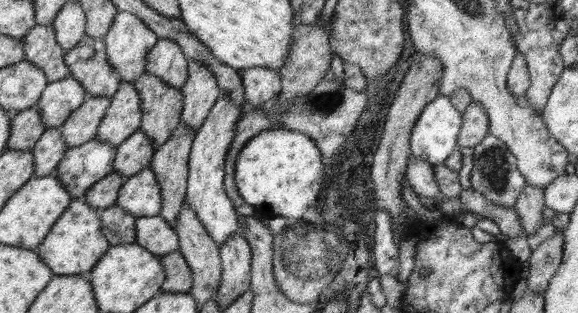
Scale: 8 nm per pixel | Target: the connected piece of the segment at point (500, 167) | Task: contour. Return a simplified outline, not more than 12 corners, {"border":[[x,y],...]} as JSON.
{"border":[[499,137],[473,147],[470,182],[493,204],[514,208],[526,185]]}

